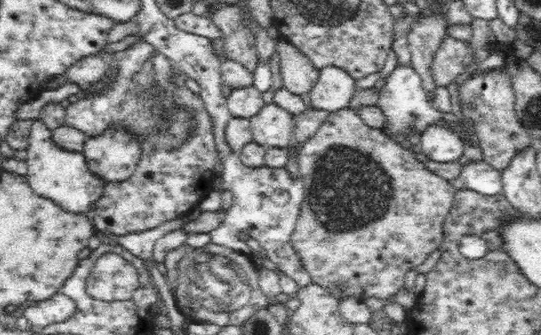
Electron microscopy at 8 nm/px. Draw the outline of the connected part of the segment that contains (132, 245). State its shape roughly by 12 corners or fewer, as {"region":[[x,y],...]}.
{"region":[[180,218],[139,233],[120,234],[118,245],[154,271],[157,239],[179,229]]}

